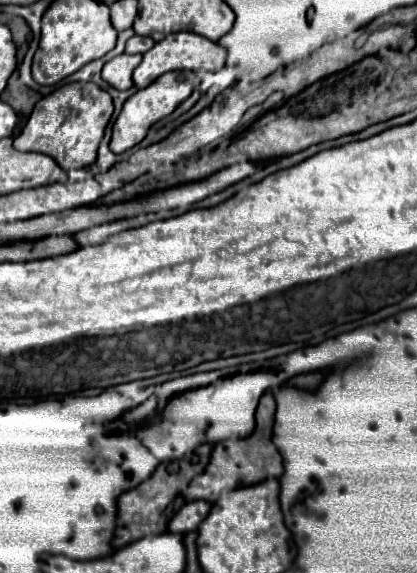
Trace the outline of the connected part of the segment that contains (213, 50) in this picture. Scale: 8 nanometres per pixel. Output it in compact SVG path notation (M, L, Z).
M176 32L176 34L168 34L164 40L156 42L152 50L148 50L144 54L144 60L142 64L134 70L134 84L138 88L146 88L150 86L156 78L160 78L162 74L166 72L172 72L172 70L210 70L210 72L216 72L220 70L224 64L226 64L226 48L200 36L200 34L194 34L194 32Z

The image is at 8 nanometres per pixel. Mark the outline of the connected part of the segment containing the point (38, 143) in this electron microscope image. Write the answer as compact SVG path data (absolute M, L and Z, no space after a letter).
M94 82L64 84L58 90L54 90L52 94L44 96L34 106L34 112L32 112L30 120L26 122L22 132L14 138L14 148L20 150L20 152L42 152L42 154L48 154L64 170L74 170L74 168L90 166L96 160L96 156L98 156L98 146L100 146L102 138L104 138L104 132L106 132L106 126L108 126L112 114L114 114L112 96L106 90L102 90L98 84L94 84Z

